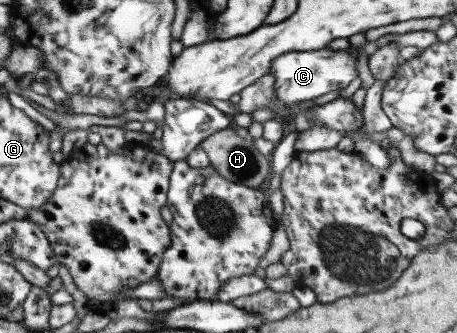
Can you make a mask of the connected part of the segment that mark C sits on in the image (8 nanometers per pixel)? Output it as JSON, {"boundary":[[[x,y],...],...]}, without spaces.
{"boundary":[[[350,46],[350,52],[346,50],[312,50],[308,52],[286,52],[272,60],[270,67],[271,74],[276,78],[274,90],[278,100],[289,105],[305,100],[313,100],[318,96],[324,96],[332,90],[346,88],[356,77],[356,63],[359,56],[359,49]]]}

